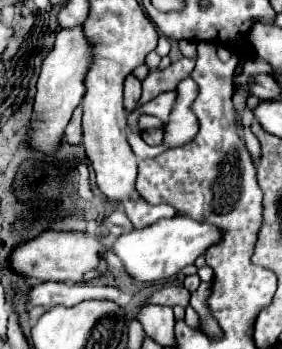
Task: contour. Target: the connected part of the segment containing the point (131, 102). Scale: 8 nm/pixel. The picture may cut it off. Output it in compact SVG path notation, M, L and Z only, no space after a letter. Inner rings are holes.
M131 73L125 79L125 109L133 111L137 107L139 97L141 97L141 81Z

